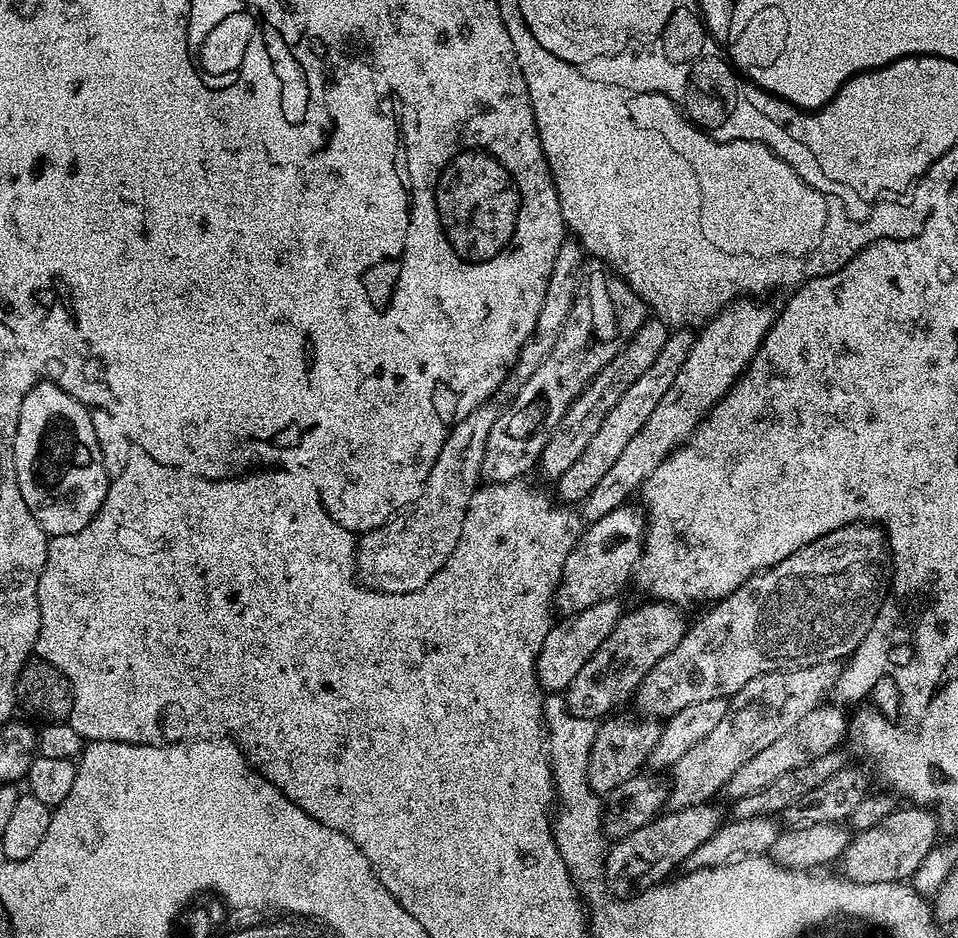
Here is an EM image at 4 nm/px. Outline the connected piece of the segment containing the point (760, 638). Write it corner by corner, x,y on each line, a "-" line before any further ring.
867,522
847,524
802,550
790,554
765,572
751,576
724,600
715,601
708,613
687,629
681,641
642,680
634,703
641,717
663,722
668,717
709,698
728,700
742,690
750,678
782,672
790,668
809,668
826,662
840,662
866,638
874,618
890,592
890,568
886,563
886,537
877,525

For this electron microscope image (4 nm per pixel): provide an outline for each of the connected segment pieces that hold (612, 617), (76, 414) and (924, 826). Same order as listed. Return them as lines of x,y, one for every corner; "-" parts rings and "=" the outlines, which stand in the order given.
614,598
603,600
580,611
578,615
563,617
560,621
553,623
536,659
536,680
543,691
550,694
562,692
566,684
578,674
619,621
622,608
619,608
617,603
619,601
=
37,382
30,394
22,398
22,411
18,414
18,434
14,434
14,466
18,474
18,490
22,490
22,498
26,506
30,506
30,514
42,526
42,530
48,533
49,537
61,536
62,534
74,534
82,530
94,518
94,514
102,506
106,498
106,490
110,483
110,477
106,474
106,466
102,466
102,450
98,450
98,438
94,438
94,422
92,421
91,411
82,402
78,402
66,390
62,390
57,384
47,382
=
900,806
890,813
878,826
857,832
848,841
843,855
838,860
839,871
845,880
859,884
870,882
894,882
899,885
907,881
918,870
922,860
938,842
936,836
938,820
929,809
919,806

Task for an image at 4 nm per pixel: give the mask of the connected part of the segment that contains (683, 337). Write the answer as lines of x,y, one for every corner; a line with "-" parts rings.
676,330
669,335
666,346
662,346
658,358
654,358
654,363
642,373
642,378
638,378
630,386
630,390
622,394
622,398
618,398
618,406
614,406
614,410
606,414
602,426
598,426
598,434
590,438
586,450
582,450
582,455
571,464
566,474
562,474
562,478
555,480
554,496
557,501
567,502
572,506
579,505
594,490
594,486
609,473
610,466
621,457
622,450
642,430
649,421
650,414
654,413
659,402
666,397
666,392
674,385
682,366
685,366
687,362
691,348
696,344
696,339
697,337
688,330

